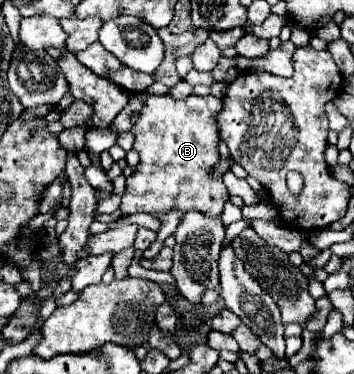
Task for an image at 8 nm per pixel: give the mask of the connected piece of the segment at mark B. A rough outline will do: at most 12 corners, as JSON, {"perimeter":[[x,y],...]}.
{"perimeter":[[143,98],[121,212],[217,216],[221,98]]}

